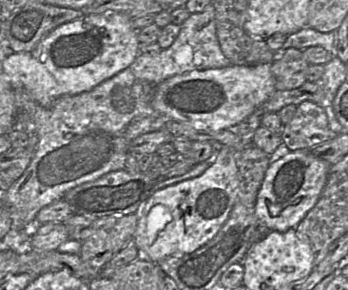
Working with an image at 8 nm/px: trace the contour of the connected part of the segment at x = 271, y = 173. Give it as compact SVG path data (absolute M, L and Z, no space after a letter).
M311 150L289 151L281 158L272 161L265 173L264 180L258 191L255 215L271 231L285 232L296 226L317 203L326 185L331 164L315 156Z

